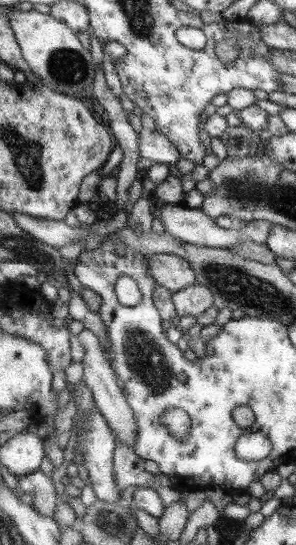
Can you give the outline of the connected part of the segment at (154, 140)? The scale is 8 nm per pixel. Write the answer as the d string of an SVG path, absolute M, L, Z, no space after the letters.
M141 127L138 135L139 160L150 163L162 163L173 167L179 159L181 152L166 137L153 129Z

